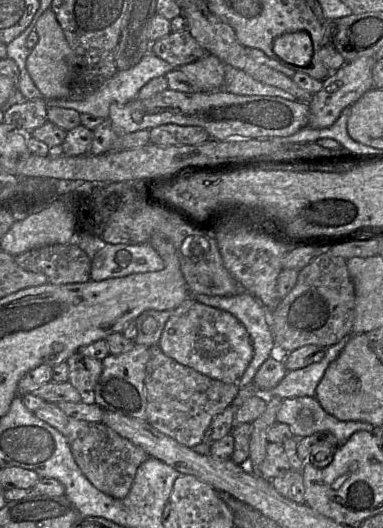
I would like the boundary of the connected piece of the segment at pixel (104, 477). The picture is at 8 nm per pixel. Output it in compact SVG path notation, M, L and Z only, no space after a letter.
M45 402L34 415L66 437L83 474L97 489L112 497L124 498L130 492L138 467L150 457L143 448L120 436L105 424L72 418L55 403Z

